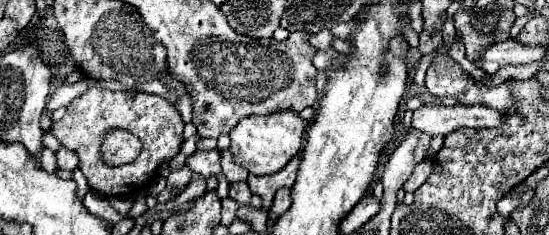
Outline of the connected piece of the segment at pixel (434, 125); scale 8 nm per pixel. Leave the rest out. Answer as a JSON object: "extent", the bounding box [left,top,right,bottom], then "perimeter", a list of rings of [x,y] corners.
{"extent":[412,106,504,136],"perimeter":[[[422,106],[414,112],[412,118],[412,126],[416,126],[416,130],[426,132],[430,136],[438,136],[438,134],[448,134],[450,130],[458,130],[462,126],[466,128],[496,128],[500,126],[500,122],[504,122],[504,114],[500,114],[494,108],[488,106]]]}

